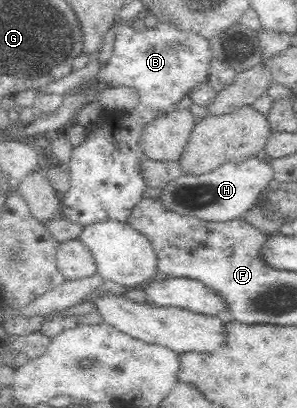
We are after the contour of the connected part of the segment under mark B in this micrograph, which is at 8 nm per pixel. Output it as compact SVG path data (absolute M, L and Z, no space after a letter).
M127 19L127 21L119 23L119 25L117 25L117 31L115 31L115 43L113 46L113 51L111 52L110 58L105 61L103 65L100 65L100 69L96 73L95 82L104 83L104 85L109 88L125 86L131 87L131 89L137 89L137 95L139 95L139 103L137 103L137 105L135 105L135 107L133 107L133 109L131 109L131 111L129 112L107 109L107 114L105 114L105 109L103 108L104 116L101 118L98 117L96 123L85 127L85 129L91 129L91 132L93 133L89 133L87 137L85 136L83 141L81 141L79 147L73 147L73 152L71 153L71 158L69 159L69 162L63 164L68 170L70 187L65 193L59 196L59 216L63 216L67 218L70 223L75 223L76 225L81 225L82 227L93 223L98 223L97 221L128 221L128 217L131 215L133 208L139 203L139 201L143 199L143 193L145 193L145 189L147 189L147 182L142 176L141 170L143 170L143 163L145 163L145 161L149 161L149 158L147 158L147 154L143 152L143 148L141 148L140 145L140 137L143 135L145 127L153 123L153 121L157 119L157 116L163 116L167 112L169 112L171 110L171 106L177 105L177 103L179 103L179 101L181 101L183 97L191 97L191 93L193 93L193 91L195 91L197 87L201 87L201 85L203 85L204 87L209 86L210 61L215 58L214 53L210 48L209 39L203 37L202 35L199 35L198 33L195 33L194 31L191 31L190 29L181 29L180 27L178 27L178 25L176 25L176 23L174 23L174 21L160 21L160 23L158 25L155 25L153 29L145 29L145 31L137 31L133 24L133 21Z

